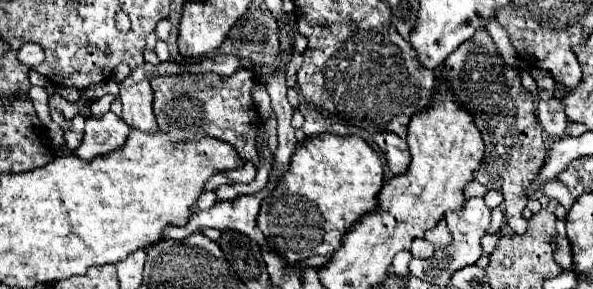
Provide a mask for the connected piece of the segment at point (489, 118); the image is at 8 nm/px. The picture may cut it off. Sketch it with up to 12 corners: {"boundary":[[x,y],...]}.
{"boundary":[[485,29],[435,69],[473,113],[475,181],[525,235],[523,189],[549,157],[533,95]]}

